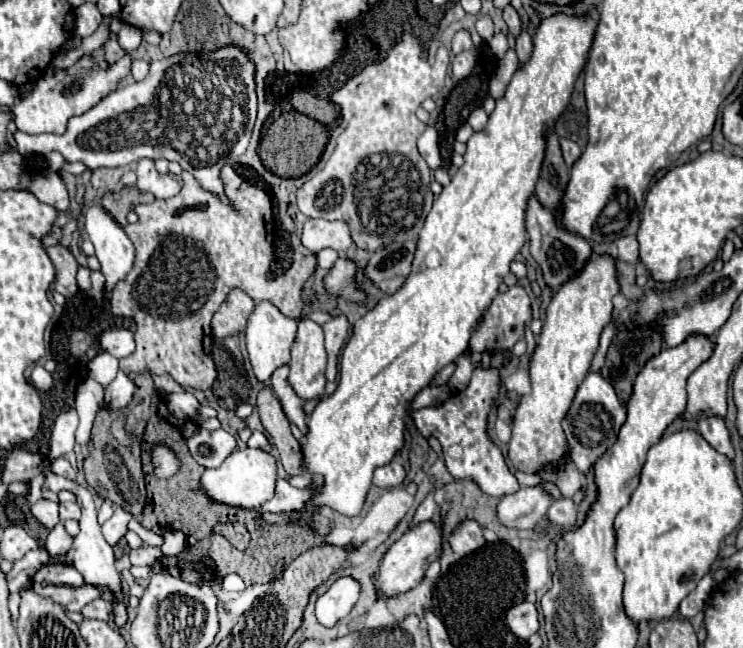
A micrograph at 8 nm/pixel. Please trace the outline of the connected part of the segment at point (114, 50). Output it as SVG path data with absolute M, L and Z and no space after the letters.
M108 38L104 42L104 58L106 58L106 62L112 66L120 56L124 56L124 50L114 42L114 38Z

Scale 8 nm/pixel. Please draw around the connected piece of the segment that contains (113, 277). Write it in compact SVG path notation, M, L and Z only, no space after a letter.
M92 204L84 212L84 230L96 248L96 258L106 276L106 290L112 292L116 282L124 280L134 262L134 244L122 226L100 204Z

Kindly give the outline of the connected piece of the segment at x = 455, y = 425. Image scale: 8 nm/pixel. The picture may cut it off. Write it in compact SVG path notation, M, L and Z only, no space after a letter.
M478 364L466 390L452 394L452 398L446 400L442 406L422 408L422 410L412 412L414 424L420 430L420 434L424 438L434 436L440 440L448 472L456 480L476 482L480 486L480 490L488 496L508 496L520 488L518 480L508 470L502 452L486 434L486 418L488 418L490 408L496 406L498 388L500 388L498 370L494 370L494 368L484 370Z

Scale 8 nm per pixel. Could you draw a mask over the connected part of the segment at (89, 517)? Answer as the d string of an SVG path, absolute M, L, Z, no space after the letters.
M54 476L52 482L44 482L44 490L54 490L54 492L60 492L60 490L70 490L74 496L76 496L76 502L78 506L82 508L82 518L80 518L80 534L74 538L74 544L72 548L68 550L66 554L66 564L74 566L82 576L84 576L84 582L86 584L94 584L94 586L106 586L112 590L114 596L120 594L120 578L118 578L118 572L116 572L116 566L114 566L114 550L112 546L104 540L102 532L100 532L100 524L96 520L96 506L94 506L94 500L92 500L92 494L86 490L86 486L78 484L76 480L70 480L70 478L62 478L62 476Z

